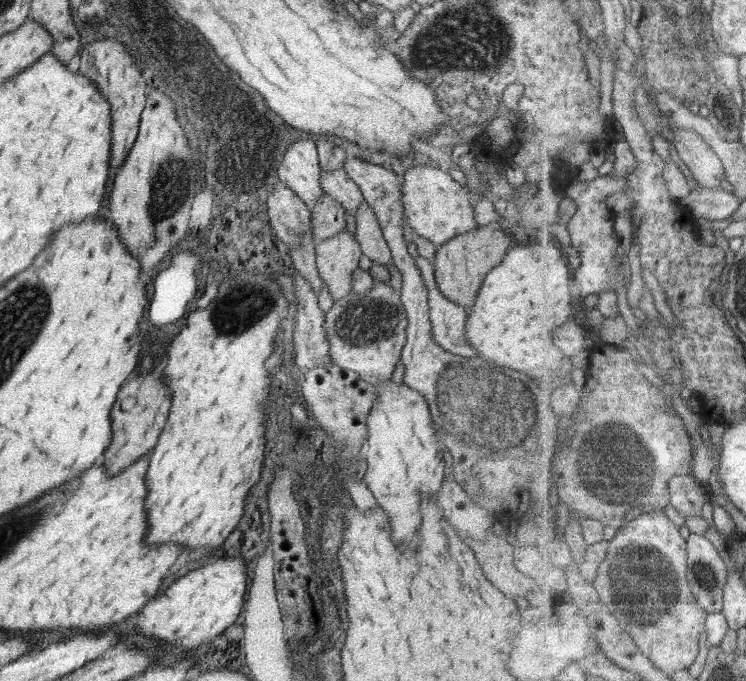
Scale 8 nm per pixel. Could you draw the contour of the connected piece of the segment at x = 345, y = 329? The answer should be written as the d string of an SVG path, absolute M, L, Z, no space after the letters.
M375 280L372 288L365 293L350 293L335 300L332 307L325 312L325 337L329 344L331 362L358 373L362 379L373 386L388 380L401 358L401 350L407 340L406 328L408 326L407 314L401 301L401 293L394 290L389 282Z

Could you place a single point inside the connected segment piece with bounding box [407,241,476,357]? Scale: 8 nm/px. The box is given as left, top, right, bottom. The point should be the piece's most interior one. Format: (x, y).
(448, 319)

